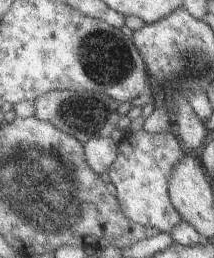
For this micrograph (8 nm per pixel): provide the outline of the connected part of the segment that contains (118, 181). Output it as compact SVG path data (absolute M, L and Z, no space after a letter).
M141 129L131 132L118 143L117 157L107 171L125 217L160 232L170 232L182 220L168 194L168 181L173 168L185 155L175 137L171 131L152 134Z

